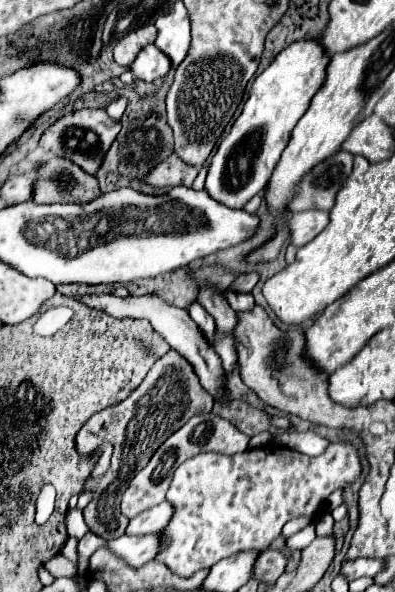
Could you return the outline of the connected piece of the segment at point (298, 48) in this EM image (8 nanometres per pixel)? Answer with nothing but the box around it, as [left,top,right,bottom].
[205,40,329,208]

